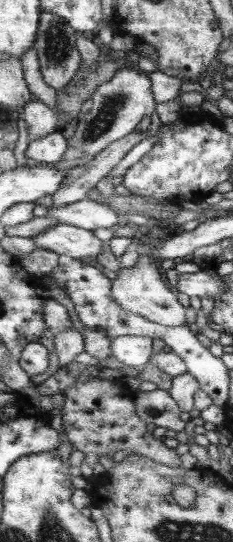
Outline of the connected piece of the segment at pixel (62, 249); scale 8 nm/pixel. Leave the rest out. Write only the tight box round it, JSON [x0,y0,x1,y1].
[34,224,106,259]

